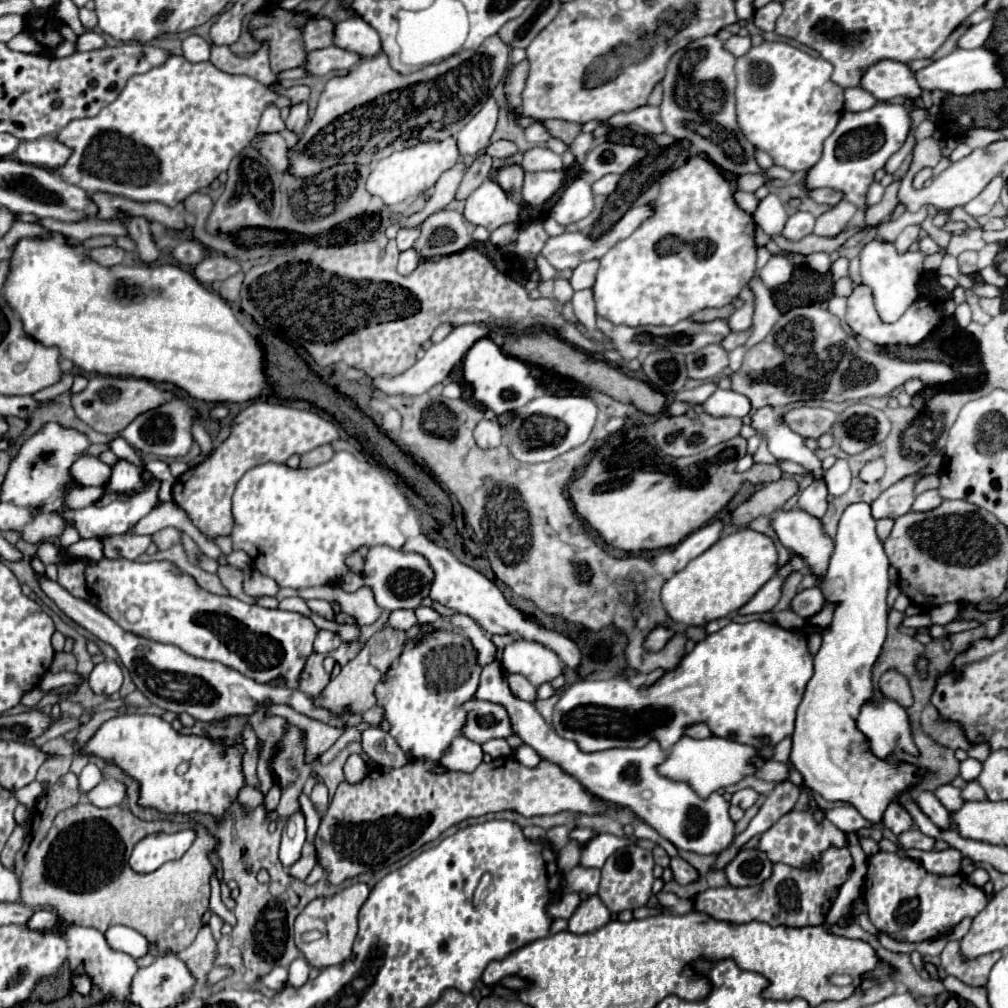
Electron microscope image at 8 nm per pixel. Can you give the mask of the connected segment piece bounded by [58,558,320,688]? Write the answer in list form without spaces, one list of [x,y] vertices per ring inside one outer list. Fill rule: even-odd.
[[[64,560],[58,566],[58,584],[64,586],[70,594],[78,598],[90,600],[96,608],[100,608],[104,614],[108,614],[116,624],[120,624],[124,630],[134,632],[138,636],[156,640],[156,642],[170,642],[180,646],[184,652],[204,658],[204,660],[216,660],[224,666],[230,666],[238,670],[240,674],[266,684],[272,678],[284,676],[286,686],[298,688],[298,678],[304,668],[306,658],[312,654],[312,644],[316,640],[316,632],[320,630],[308,616],[298,612],[284,612],[284,610],[268,610],[256,604],[246,604],[232,596],[214,596],[204,592],[194,584],[190,576],[180,574],[172,564],[168,562],[130,562],[130,560]],[[128,608],[140,608],[140,620],[128,622],[126,612]]]

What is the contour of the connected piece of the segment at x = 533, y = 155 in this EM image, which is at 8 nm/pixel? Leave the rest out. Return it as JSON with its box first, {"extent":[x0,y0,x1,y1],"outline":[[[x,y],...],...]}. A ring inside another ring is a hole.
{"extent":[522,146,562,172],"outline":[[[536,146],[528,150],[522,158],[522,168],[526,172],[540,172],[540,170],[560,170],[562,168],[562,156],[554,154],[546,146]]]}

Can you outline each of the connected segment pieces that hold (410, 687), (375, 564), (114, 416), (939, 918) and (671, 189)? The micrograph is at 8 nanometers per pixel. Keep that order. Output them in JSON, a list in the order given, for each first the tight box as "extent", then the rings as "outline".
[{"extent":[376,630,480,762],"outline":[[[438,630],[420,644],[408,644],[390,668],[388,680],[376,686],[378,704],[386,708],[386,720],[392,724],[390,734],[400,748],[404,752],[410,750],[414,758],[438,762],[450,740],[460,736],[460,728],[464,726],[464,720],[446,722],[444,716],[474,696],[480,672],[476,650],[458,630]]]},{"extent":[338,546,432,610],"outline":[[[372,546],[364,558],[364,570],[354,572],[348,570],[340,576],[338,586],[344,592],[356,592],[362,586],[368,586],[374,592],[374,600],[382,610],[398,610],[398,608],[418,608],[420,600],[428,596],[430,584],[432,584],[432,568],[428,566],[426,558],[420,554],[402,554],[400,550],[388,548],[388,546]]]},{"extent":[72,376,164,434],"outline":[[[94,376],[88,380],[88,388],[80,394],[72,394],[72,404],[80,420],[104,434],[118,434],[138,414],[164,404],[162,390],[150,380],[140,378],[118,378],[118,376]]]},{"extent":[864,852,986,942],"outline":[[[876,852],[868,858],[868,874],[864,880],[864,900],[868,906],[868,914],[872,924],[890,934],[898,942],[924,942],[938,936],[948,934],[962,918],[972,918],[976,912],[982,912],[986,906],[986,894],[982,888],[974,886],[966,876],[954,874],[954,876],[940,876],[926,872],[926,868],[912,858],[900,858],[894,852]]]},{"extent":[592,156,756,324],"outline":[[[692,156],[678,170],[662,176],[660,184],[660,194],[652,202],[656,206],[656,214],[634,234],[610,248],[600,260],[596,284],[592,286],[596,312],[612,324],[678,324],[704,308],[722,308],[730,304],[740,294],[740,288],[744,288],[744,284],[748,284],[748,280],[756,274],[754,218],[736,206],[730,184],[714,164],[700,156]]]}]

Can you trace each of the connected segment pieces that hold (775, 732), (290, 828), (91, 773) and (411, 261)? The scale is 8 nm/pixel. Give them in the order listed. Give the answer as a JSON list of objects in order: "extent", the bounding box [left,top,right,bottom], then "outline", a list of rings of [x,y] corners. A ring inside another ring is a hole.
[{"extent":[554,620,812,752],"outline":[[[752,620],[752,622],[730,622],[728,626],[724,626],[722,630],[714,632],[714,634],[708,634],[706,640],[698,642],[696,648],[686,654],[680,664],[676,666],[676,670],[670,670],[666,672],[656,684],[652,686],[632,686],[628,680],[622,680],[622,678],[610,678],[610,680],[580,680],[576,684],[572,684],[570,688],[566,688],[558,700],[558,704],[554,706],[554,730],[562,736],[562,738],[568,738],[572,742],[576,742],[580,746],[582,752],[600,752],[600,750],[608,750],[608,748],[620,748],[620,746],[630,746],[630,748],[642,748],[644,744],[648,744],[650,738],[658,740],[660,746],[664,750],[670,750],[680,738],[682,738],[682,732],[686,726],[690,724],[696,724],[696,722],[706,722],[708,728],[712,730],[714,736],[728,736],[728,732],[736,732],[736,740],[744,740],[744,744],[752,744],[752,740],[756,740],[756,736],[768,736],[768,740],[772,740],[772,746],[776,746],[780,740],[792,736],[794,732],[794,718],[796,718],[796,708],[798,704],[802,702],[802,696],[804,696],[804,688],[808,684],[808,680],[812,678],[812,654],[808,652],[806,648],[806,634],[802,630],[784,630],[776,624],[766,624],[762,620]]]},{"extent":[280,812,306,868],"outline":[[[296,812],[288,818],[282,830],[282,844],[280,844],[280,862],[284,868],[292,866],[302,856],[302,846],[306,842],[306,826],[302,812]]]},{"extent":[78,764,102,792],"outline":[[[88,764],[84,770],[82,770],[82,774],[78,776],[80,778],[80,792],[88,792],[90,788],[94,788],[100,780],[102,780],[102,774],[100,774],[100,770],[96,768],[96,764]]]},{"extent":[398,248,422,274],"outline":[[[410,248],[410,250],[404,250],[400,254],[400,262],[398,262],[398,272],[400,274],[410,274],[418,264],[420,264],[422,256],[420,252],[416,252],[416,248]]]}]

